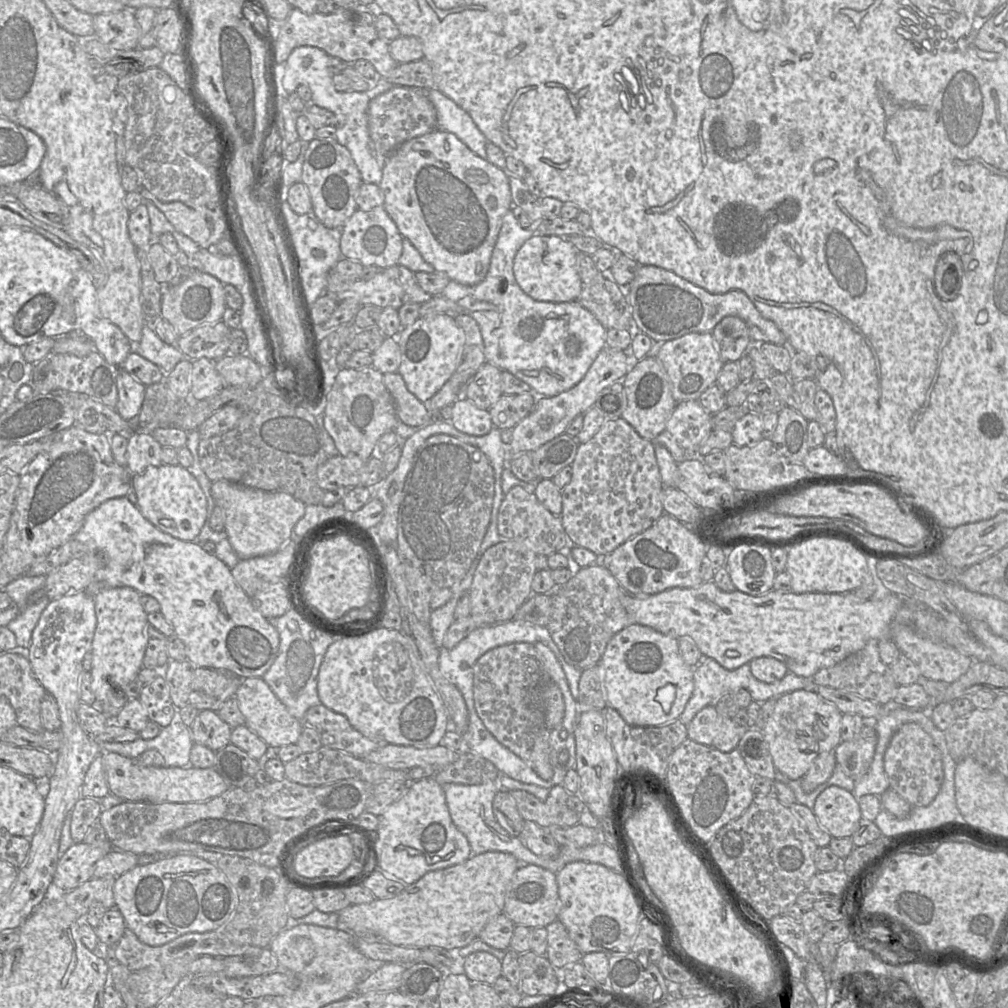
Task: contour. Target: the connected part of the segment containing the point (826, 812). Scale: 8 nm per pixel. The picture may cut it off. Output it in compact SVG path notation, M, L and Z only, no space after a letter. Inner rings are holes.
M838 786L821 792L812 812L832 838L851 838L862 818L853 793Z

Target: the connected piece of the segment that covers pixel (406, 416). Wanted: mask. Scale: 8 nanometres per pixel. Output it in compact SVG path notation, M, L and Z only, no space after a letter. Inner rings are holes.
M398 372L383 374L383 383L393 399L399 421L416 428L422 428L431 423L430 413L423 402L407 389Z

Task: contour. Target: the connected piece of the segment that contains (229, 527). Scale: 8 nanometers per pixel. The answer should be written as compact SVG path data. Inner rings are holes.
M226 480L214 481L211 494L225 513L224 531L239 559L268 555L282 548L305 513L305 504L285 492L265 492Z

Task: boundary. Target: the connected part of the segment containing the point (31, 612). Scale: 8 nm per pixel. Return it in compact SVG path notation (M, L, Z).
M22 575L4 589L19 610L17 616L6 626L15 634L18 646L30 647L32 633L51 601L43 592L45 583L45 575Z

